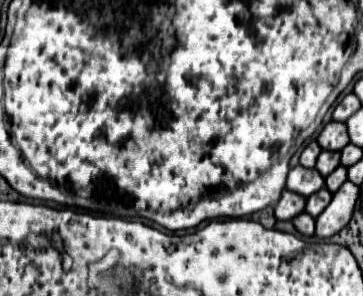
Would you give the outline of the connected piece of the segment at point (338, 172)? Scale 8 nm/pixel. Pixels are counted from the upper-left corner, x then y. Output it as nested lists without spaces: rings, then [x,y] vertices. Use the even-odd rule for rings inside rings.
[[[340,165],[340,167],[336,167],[336,169],[326,177],[326,189],[328,189],[330,193],[334,193],[344,181],[346,181],[346,169]]]

